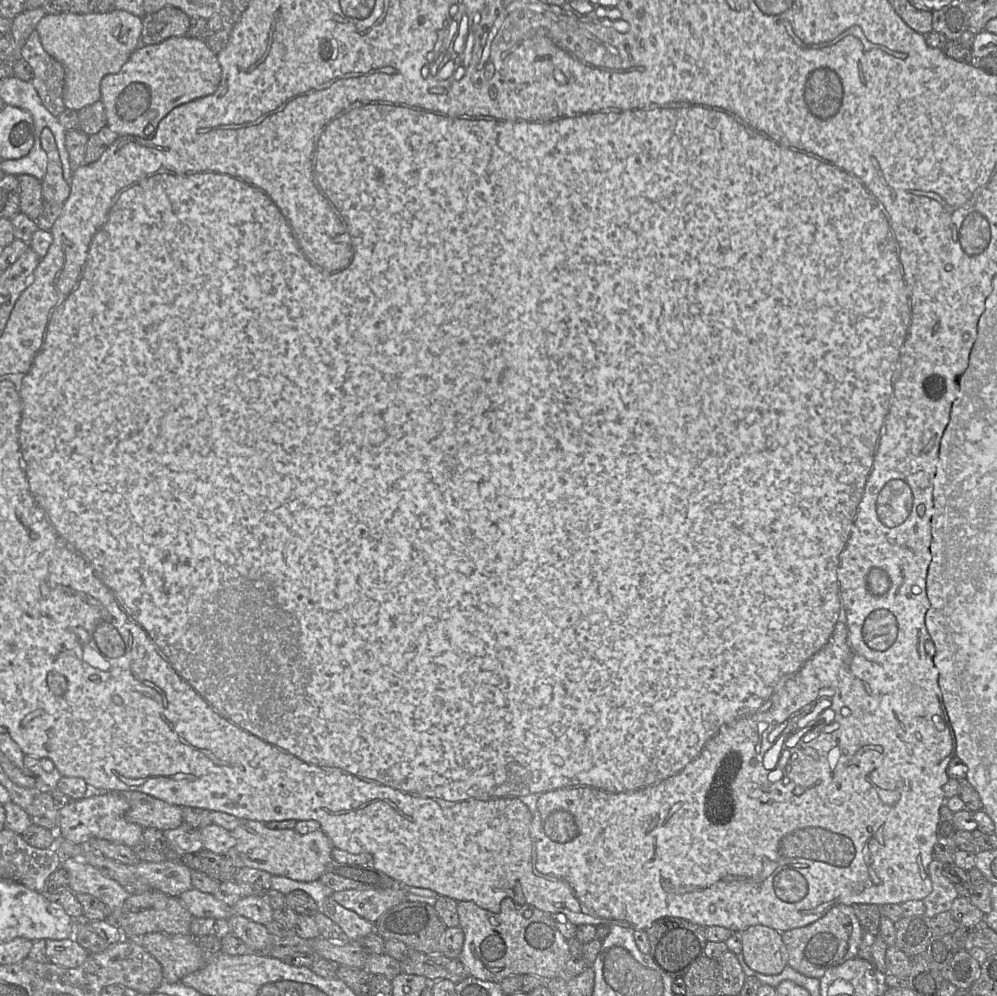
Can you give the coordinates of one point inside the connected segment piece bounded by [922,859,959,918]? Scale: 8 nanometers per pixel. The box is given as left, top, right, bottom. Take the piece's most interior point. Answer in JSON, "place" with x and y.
{"place":[943,894]}

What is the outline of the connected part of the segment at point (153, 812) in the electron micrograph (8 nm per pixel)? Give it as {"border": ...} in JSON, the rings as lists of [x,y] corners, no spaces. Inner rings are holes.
{"border":[[[111,792],[119,793],[129,803],[129,810],[126,817],[129,821],[136,823],[145,828],[156,828],[161,831],[175,829],[184,823],[182,808],[169,804],[163,800],[144,794],[141,792]]]}

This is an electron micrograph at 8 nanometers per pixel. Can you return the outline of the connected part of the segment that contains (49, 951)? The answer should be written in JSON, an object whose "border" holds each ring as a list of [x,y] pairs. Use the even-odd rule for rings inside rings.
{"border":[[[74,936],[63,940],[46,940],[46,955],[49,962],[63,967],[74,969],[81,966],[89,953],[79,945]]]}

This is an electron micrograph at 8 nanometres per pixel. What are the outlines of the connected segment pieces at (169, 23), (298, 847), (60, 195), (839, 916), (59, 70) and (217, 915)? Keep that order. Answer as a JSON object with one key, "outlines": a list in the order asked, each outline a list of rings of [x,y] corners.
{"outlines":[[[[167,5],[143,17],[142,41],[152,45],[171,37],[186,36],[189,27],[190,16],[178,7]]],[[[242,821],[230,832],[236,844],[225,856],[238,868],[248,867],[266,871],[272,876],[282,876],[300,882],[319,880],[332,862],[333,845],[329,837],[321,830],[299,834],[294,829],[270,829],[264,822]]],[[[49,128],[42,130],[40,140],[43,150],[47,153],[48,166],[46,175],[41,181],[43,212],[36,222],[39,229],[50,231],[70,194],[70,184],[63,177],[59,153]]],[[[838,904],[815,922],[781,934],[787,948],[788,966],[804,976],[820,979],[829,968],[857,957],[862,929],[853,907]]],[[[33,30],[22,48],[22,58],[33,69],[34,85],[44,107],[55,117],[65,111],[63,91],[65,69],[53,56],[45,51],[37,30]]],[[[195,888],[185,891],[178,898],[191,915],[196,918],[228,920],[233,915],[230,906],[218,900],[213,894],[203,893]]]]}

